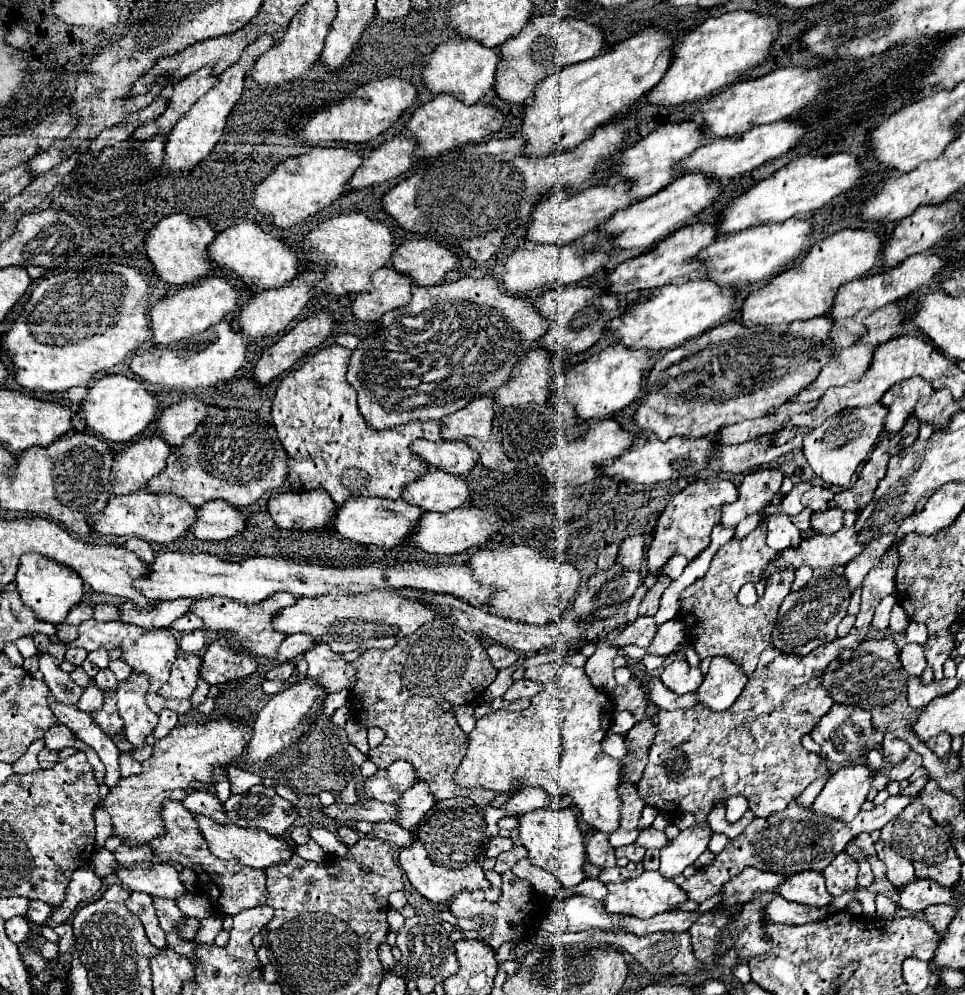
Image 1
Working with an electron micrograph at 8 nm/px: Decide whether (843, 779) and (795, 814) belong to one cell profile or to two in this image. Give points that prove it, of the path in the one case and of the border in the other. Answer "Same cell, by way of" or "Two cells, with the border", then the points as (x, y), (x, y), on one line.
Two cells, with the border (809, 808), (813, 813), (824, 815), (837, 821), (844, 821), (845, 823), (851, 822), (861, 810)

